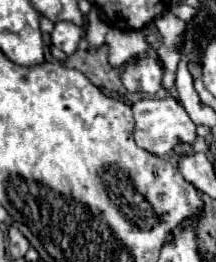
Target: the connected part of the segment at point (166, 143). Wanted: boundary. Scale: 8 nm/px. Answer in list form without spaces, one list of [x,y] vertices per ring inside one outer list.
[[[173,96],[167,98],[143,98],[139,102],[133,104],[133,116],[135,116],[135,142],[157,154],[157,156],[165,156],[173,150],[173,146],[177,142],[193,142],[195,140],[195,124],[189,120],[185,108],[181,106],[179,100],[175,100]]]

